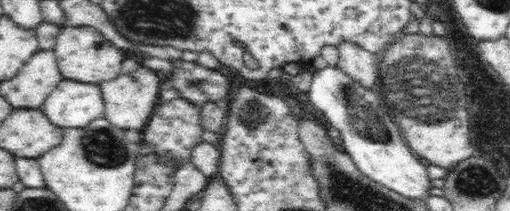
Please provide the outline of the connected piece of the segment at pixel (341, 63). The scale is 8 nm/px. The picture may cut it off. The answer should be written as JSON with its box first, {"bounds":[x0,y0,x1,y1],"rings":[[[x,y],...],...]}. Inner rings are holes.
{"bounds":[336,38,379,87],"rings":[[[342,38],[336,46],[339,51],[337,65],[357,78],[364,86],[372,87],[379,77],[376,53],[362,48],[349,38]]]}

